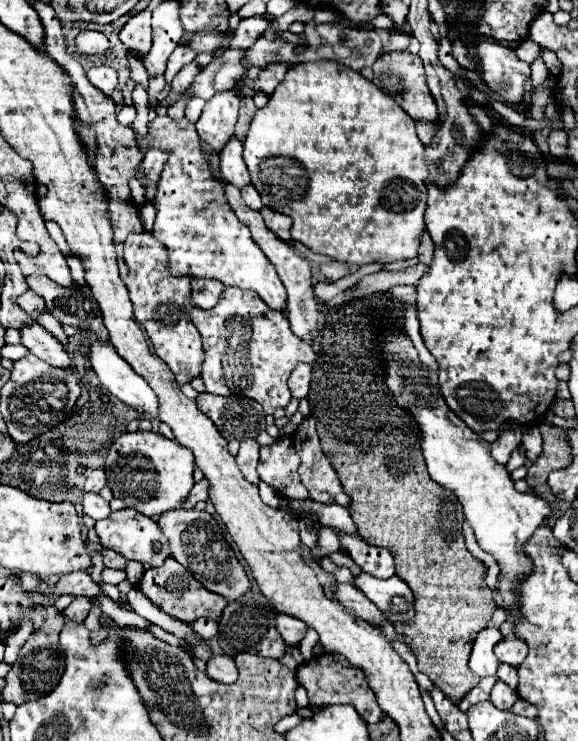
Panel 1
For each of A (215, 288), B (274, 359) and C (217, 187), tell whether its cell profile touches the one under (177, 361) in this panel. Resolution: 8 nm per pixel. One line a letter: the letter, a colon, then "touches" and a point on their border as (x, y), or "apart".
A: touches (191, 292)
B: touches (200, 338)
C: touches (167, 259)

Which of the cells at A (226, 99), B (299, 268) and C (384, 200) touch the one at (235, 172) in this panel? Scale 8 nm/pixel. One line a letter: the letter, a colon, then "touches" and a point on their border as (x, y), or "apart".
A: touches (226, 143)
B: touches (232, 185)
C: touches (246, 163)

